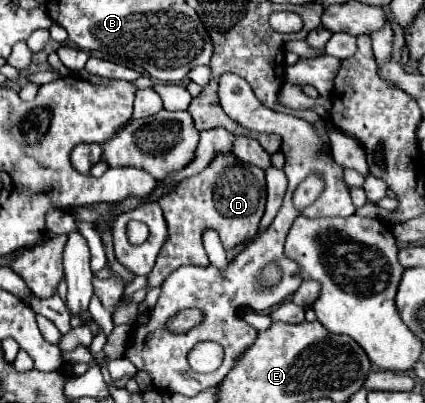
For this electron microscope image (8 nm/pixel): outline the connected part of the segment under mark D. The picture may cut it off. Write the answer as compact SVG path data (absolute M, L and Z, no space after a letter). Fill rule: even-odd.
M222 152L216 154L214 160L200 174L180 182L170 194L162 196L158 204L164 210L164 220L168 226L166 242L156 258L152 272L148 274L146 288L136 291L117 305L112 313L114 325L131 325L139 314L138 300L143 301L150 288L162 286L162 280L166 280L166 276L170 276L176 268L210 264L202 244L202 234L206 230L216 230L226 250L232 250L256 236L266 206L264 170L254 168L252 164L242 164L242 160L232 152Z

